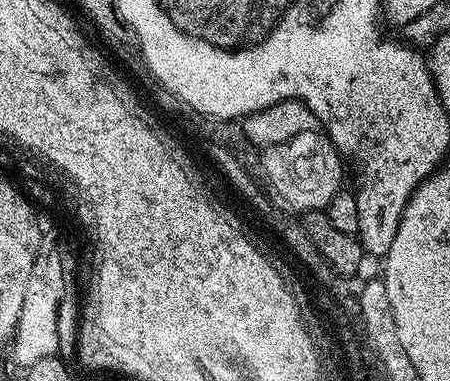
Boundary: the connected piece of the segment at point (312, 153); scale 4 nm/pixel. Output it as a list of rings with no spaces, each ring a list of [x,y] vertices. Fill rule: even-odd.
[[[313,131],[291,147],[272,150],[267,158],[267,170],[279,189],[278,200],[298,211],[326,210],[333,195],[344,188],[343,165],[345,169],[344,158],[340,157],[323,131]]]

